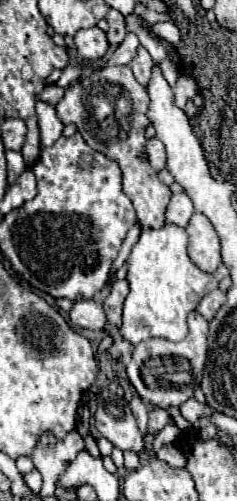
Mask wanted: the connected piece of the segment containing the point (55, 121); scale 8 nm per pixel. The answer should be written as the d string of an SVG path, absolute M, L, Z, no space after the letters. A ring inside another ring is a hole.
M46 101L36 103L36 113L38 113L38 127L40 127L40 137L42 137L42 147L50 147L62 135L64 123L58 119L56 107L46 103Z

